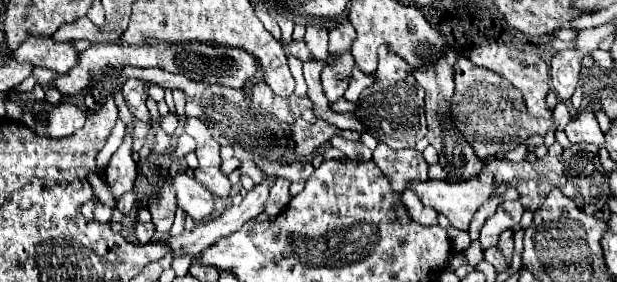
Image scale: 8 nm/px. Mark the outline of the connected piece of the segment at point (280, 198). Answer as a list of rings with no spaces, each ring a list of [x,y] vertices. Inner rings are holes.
[[[279,178],[279,184],[275,184],[271,188],[271,194],[269,194],[269,200],[267,200],[267,206],[265,206],[265,212],[269,216],[275,216],[275,214],[281,214],[281,210],[289,204],[289,186],[291,182],[287,178]]]

